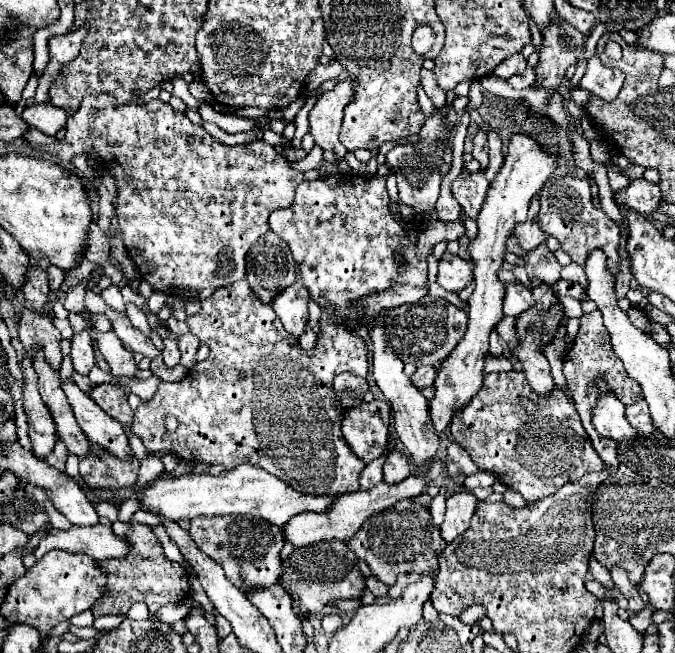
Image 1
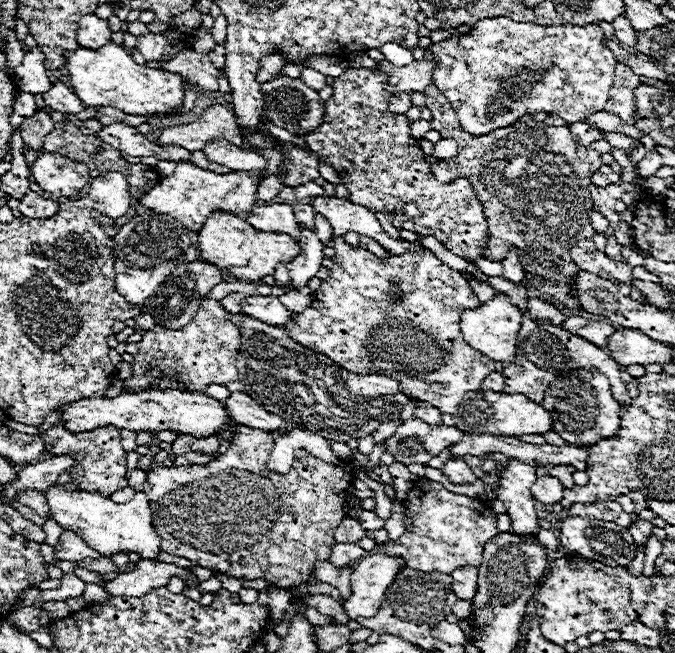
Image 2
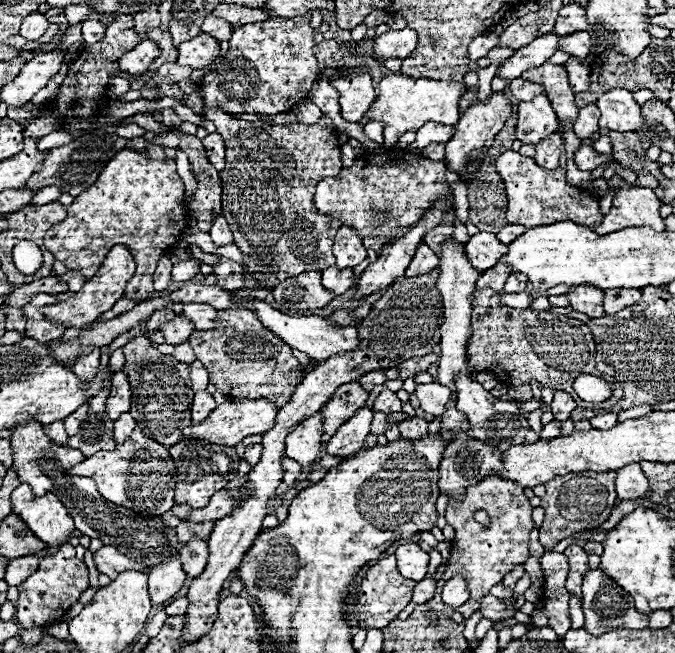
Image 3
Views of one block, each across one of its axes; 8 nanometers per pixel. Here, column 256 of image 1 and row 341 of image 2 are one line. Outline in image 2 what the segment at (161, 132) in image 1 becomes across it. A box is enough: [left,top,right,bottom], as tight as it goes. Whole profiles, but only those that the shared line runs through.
[124,300,240,390]

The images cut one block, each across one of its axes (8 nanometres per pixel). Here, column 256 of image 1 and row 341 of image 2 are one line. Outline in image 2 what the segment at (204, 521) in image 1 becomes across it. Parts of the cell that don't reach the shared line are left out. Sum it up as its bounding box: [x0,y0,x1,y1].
[490,276,634,406]

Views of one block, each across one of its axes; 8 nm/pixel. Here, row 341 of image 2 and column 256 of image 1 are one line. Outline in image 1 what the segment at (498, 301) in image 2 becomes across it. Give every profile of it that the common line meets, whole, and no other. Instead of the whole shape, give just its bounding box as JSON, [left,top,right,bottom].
[140,464,338,526]

